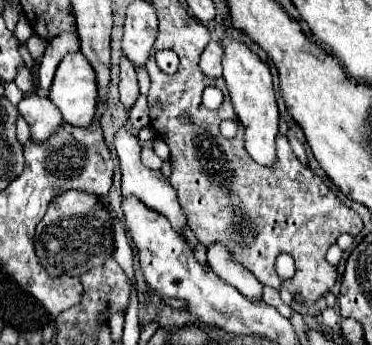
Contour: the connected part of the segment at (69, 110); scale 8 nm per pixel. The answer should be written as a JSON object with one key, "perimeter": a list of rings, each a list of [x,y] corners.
{"perimeter":[[[72,52],[66,54],[54,74],[54,82],[50,88],[50,96],[48,96],[58,110],[62,112],[64,122],[78,126],[78,128],[88,128],[94,122],[94,108],[96,108],[96,100],[98,100],[98,92],[96,92],[96,76],[92,66],[88,64],[88,60],[84,60],[82,52]]]}

